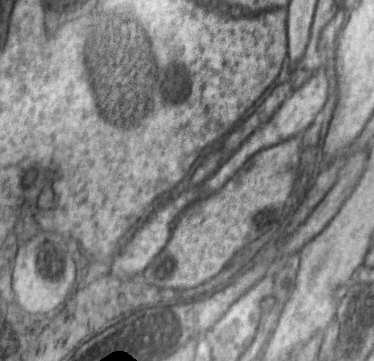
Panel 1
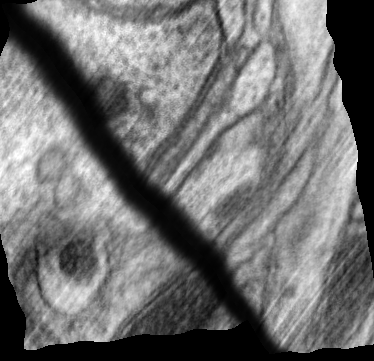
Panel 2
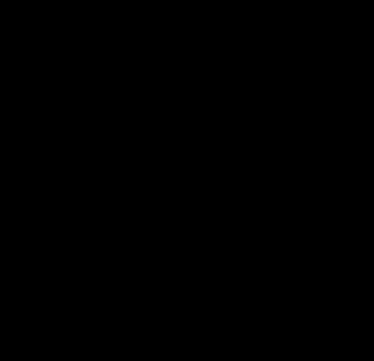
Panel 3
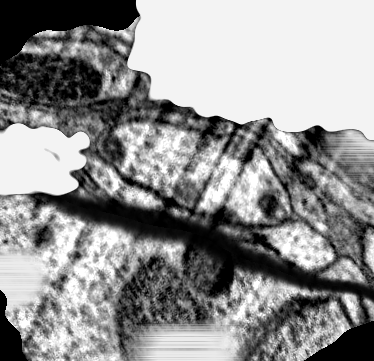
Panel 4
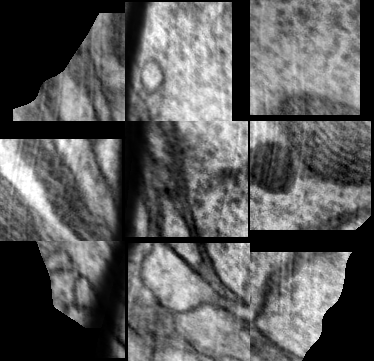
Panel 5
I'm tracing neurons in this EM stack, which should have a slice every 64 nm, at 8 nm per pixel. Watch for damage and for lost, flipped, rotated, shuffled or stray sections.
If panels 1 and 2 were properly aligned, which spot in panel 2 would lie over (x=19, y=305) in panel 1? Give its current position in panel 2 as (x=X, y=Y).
(x=52, y=304)

